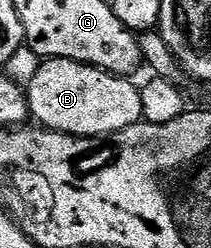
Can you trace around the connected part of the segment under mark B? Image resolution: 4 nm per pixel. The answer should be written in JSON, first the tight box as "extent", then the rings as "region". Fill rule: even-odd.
{"extent":[27,58,143,138],"region":[[[51,58],[40,63],[38,71],[33,79],[27,83],[27,97],[29,99],[29,112],[32,121],[37,121],[38,127],[53,130],[56,134],[70,134],[76,138],[104,138],[106,134],[114,134],[123,128],[133,126],[135,123],[142,121],[141,113],[143,112],[143,100],[141,99],[140,89],[135,85],[132,86],[129,78],[121,78],[117,74],[108,74],[106,70],[101,70],[98,66],[88,66],[82,62],[75,60],[67,60],[66,58]]]}

